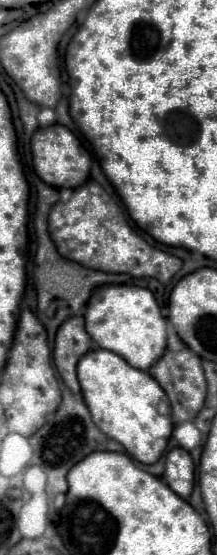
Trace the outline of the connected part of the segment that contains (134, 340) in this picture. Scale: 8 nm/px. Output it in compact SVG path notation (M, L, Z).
M99 286L87 302L85 328L99 348L123 356L139 370L147 370L167 348L167 320L151 290L139 286Z

